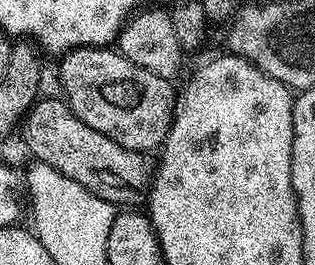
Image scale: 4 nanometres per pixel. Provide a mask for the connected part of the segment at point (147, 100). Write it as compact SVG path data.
M78 47L69 50L60 58L61 61L61 89L64 100L87 127L95 127L107 139L119 143L119 147L127 147L136 153L148 154L149 149L156 150L165 144L165 136L173 126L173 113L175 110L175 89L171 86L170 78L160 77L126 57L124 53L113 47Z

